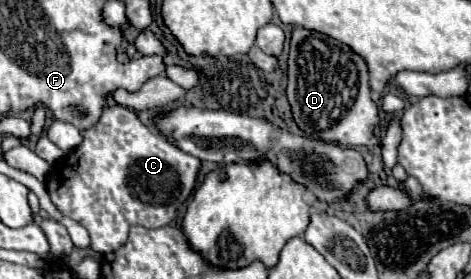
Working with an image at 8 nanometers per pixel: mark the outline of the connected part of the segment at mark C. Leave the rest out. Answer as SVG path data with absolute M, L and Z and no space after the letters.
M118 104L106 106L100 116L100 124L96 124L96 128L84 130L82 136L84 142L70 156L66 156L54 166L52 176L48 178L48 192L62 214L88 228L92 238L92 250L100 254L118 250L126 244L128 230L134 224L146 228L160 228L172 222L178 206L188 200L196 186L198 170L202 168L202 162L198 158L182 152L164 136L150 132L132 110Z

